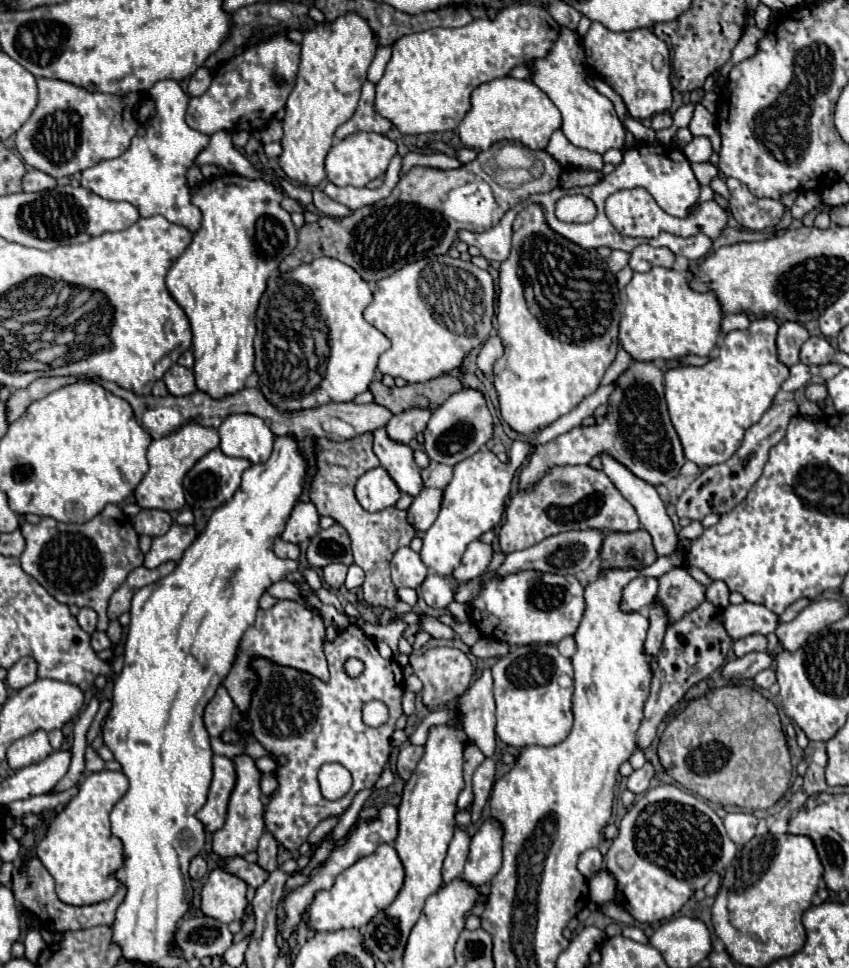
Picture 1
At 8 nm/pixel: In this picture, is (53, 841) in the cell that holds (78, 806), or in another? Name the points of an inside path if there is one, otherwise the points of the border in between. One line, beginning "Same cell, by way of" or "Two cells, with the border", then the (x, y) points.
Same cell, by way of (72, 828), (53, 838)

